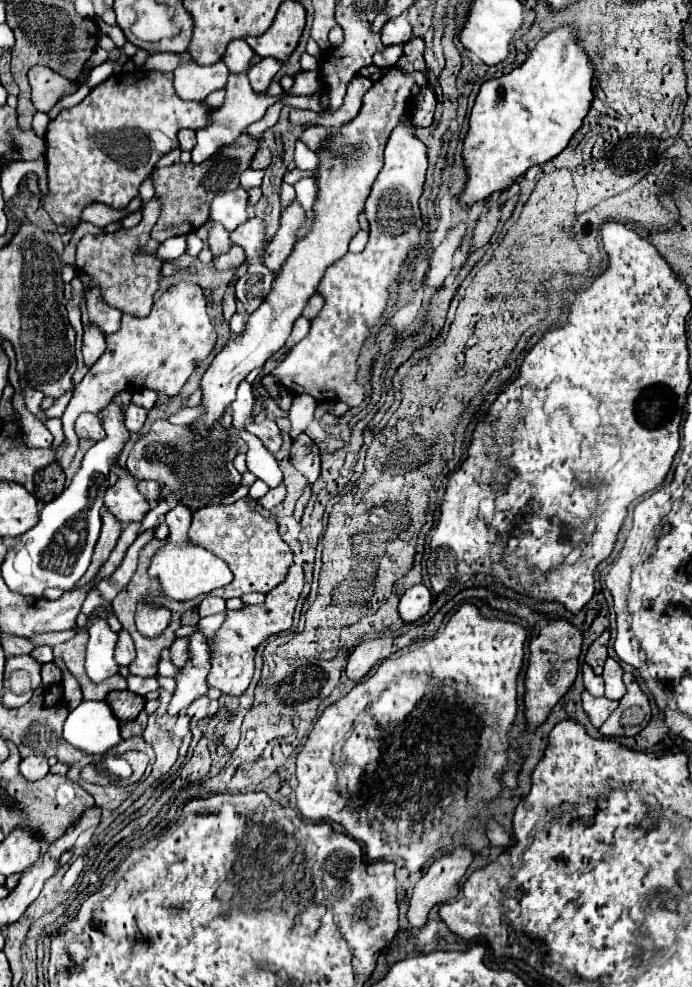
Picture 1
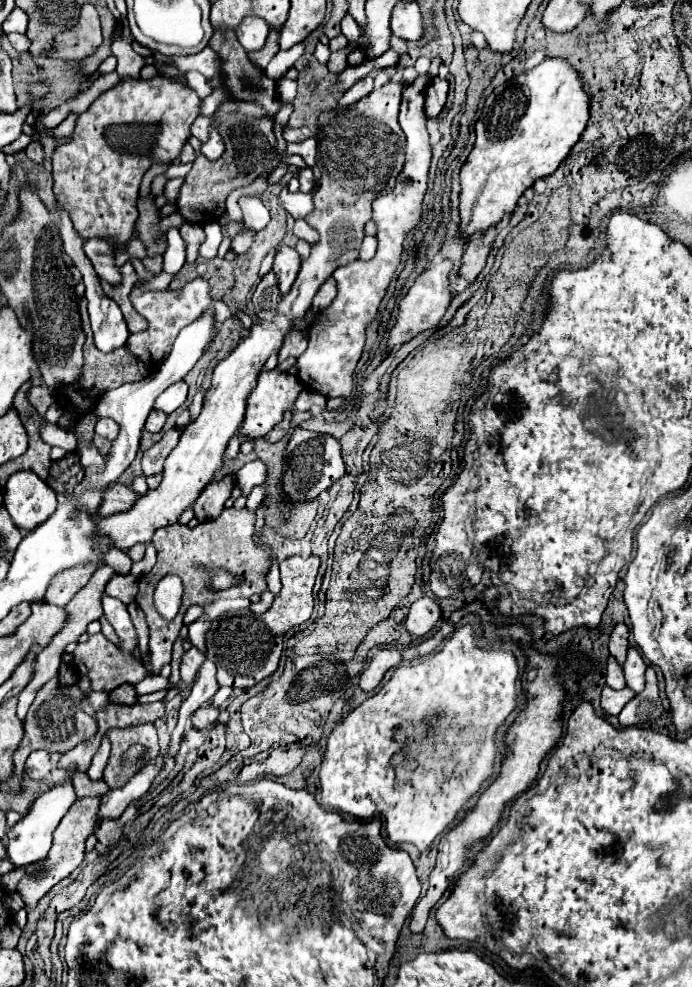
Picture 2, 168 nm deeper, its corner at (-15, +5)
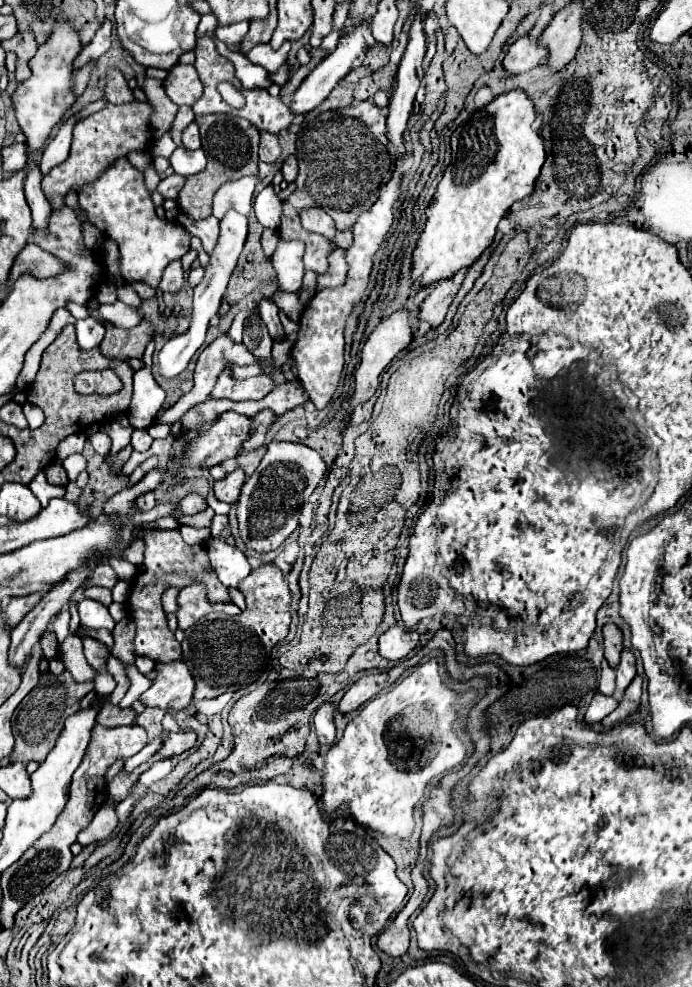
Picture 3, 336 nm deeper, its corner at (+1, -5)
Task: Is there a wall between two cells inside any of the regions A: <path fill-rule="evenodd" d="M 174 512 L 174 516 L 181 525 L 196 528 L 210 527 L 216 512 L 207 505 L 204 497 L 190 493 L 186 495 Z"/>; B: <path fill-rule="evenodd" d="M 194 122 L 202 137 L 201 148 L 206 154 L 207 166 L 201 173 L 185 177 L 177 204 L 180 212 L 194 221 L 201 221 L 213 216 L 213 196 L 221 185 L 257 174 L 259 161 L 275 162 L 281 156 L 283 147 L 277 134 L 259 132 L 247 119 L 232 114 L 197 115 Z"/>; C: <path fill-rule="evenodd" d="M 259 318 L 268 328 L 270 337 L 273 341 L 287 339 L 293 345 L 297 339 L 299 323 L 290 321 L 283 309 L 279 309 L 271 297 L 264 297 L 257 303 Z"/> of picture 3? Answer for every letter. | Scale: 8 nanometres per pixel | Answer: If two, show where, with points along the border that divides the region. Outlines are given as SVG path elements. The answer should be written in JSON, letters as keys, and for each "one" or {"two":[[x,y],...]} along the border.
{"A":{"two":[[208,507],[194,514],[185,514],[177,518]]},"B":{"two":[[259,132],[257,151],[259,160]]},"C":{"two":[[279,309],[278,318],[283,327],[285,338]]}}

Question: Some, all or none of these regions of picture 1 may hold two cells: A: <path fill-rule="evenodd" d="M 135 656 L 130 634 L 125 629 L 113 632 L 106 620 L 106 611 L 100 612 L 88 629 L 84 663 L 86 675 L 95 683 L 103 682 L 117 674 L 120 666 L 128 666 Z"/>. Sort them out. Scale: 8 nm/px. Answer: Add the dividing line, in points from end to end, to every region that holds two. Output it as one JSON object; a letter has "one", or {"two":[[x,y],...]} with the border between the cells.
{"A":{"two":[[118,633],[116,644],[113,648],[113,659],[119,666]]}}

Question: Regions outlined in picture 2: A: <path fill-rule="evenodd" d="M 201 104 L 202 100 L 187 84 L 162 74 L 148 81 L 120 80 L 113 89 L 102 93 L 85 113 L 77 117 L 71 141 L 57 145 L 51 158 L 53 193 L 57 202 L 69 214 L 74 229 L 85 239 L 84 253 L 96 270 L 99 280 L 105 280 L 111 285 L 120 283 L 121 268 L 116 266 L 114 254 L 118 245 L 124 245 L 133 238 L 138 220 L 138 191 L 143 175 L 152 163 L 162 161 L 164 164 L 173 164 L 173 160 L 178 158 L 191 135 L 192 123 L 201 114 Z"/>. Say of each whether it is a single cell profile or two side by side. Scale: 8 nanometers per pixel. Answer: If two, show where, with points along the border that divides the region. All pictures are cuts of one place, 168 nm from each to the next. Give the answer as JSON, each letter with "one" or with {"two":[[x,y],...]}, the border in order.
{"A":{"two":[[85,240],[93,237],[102,238],[115,249]]}}

